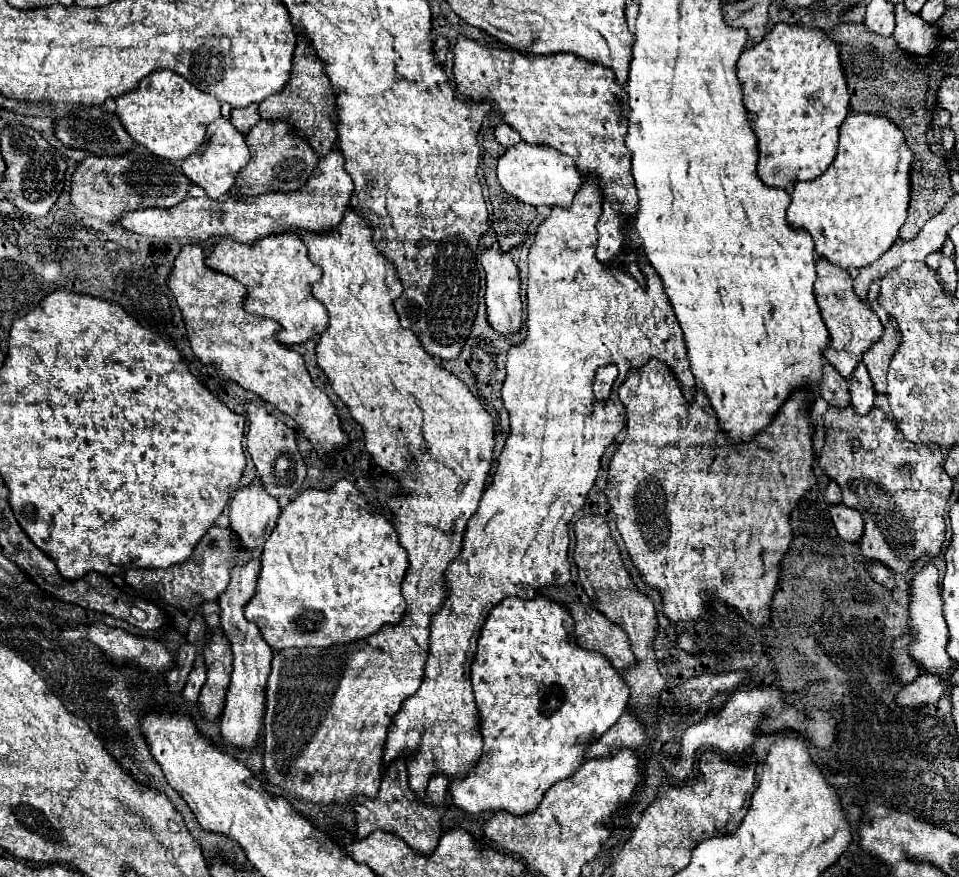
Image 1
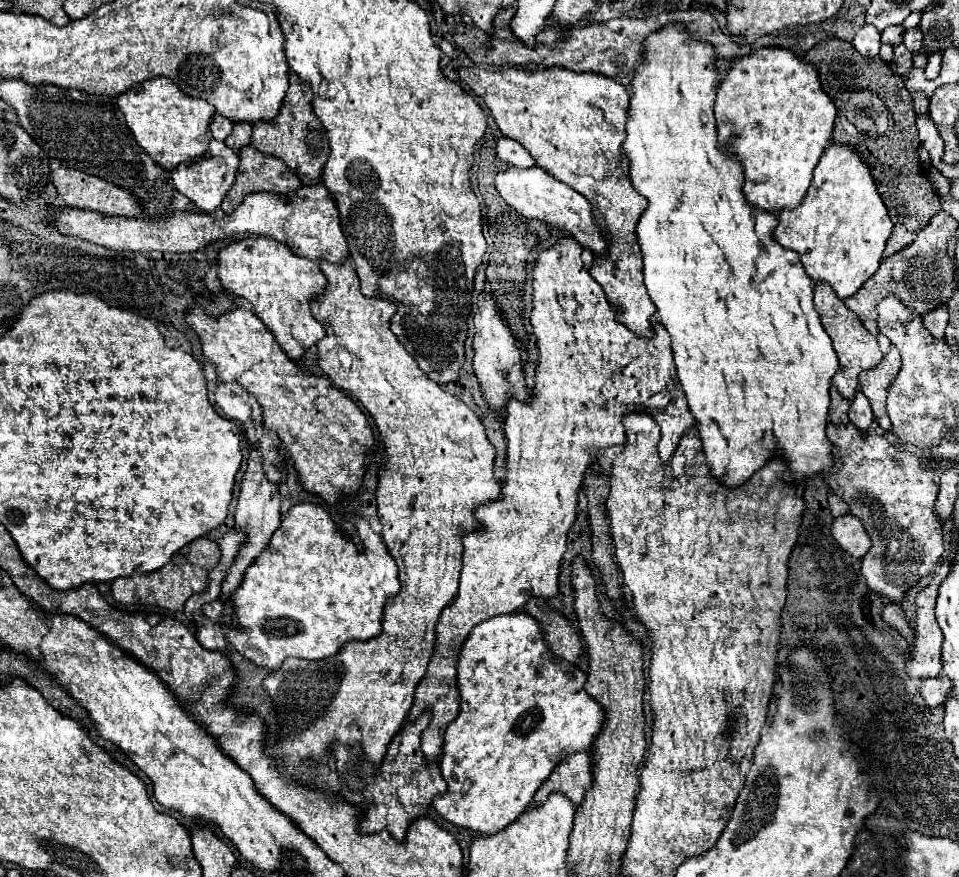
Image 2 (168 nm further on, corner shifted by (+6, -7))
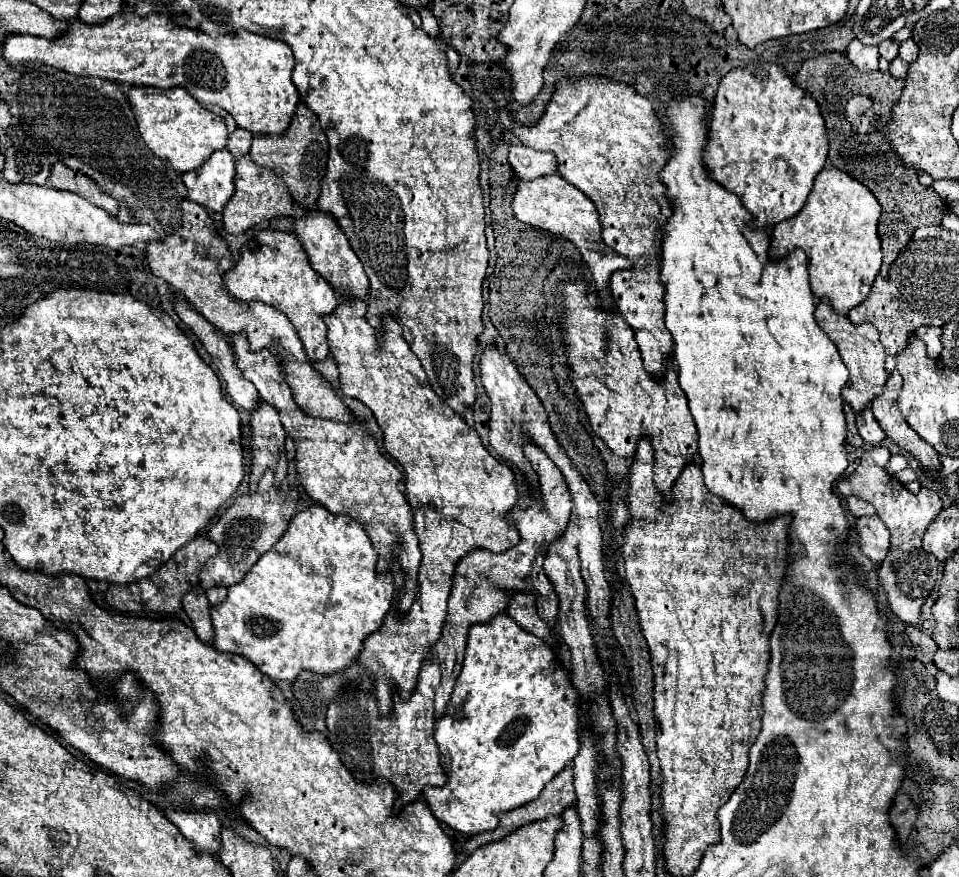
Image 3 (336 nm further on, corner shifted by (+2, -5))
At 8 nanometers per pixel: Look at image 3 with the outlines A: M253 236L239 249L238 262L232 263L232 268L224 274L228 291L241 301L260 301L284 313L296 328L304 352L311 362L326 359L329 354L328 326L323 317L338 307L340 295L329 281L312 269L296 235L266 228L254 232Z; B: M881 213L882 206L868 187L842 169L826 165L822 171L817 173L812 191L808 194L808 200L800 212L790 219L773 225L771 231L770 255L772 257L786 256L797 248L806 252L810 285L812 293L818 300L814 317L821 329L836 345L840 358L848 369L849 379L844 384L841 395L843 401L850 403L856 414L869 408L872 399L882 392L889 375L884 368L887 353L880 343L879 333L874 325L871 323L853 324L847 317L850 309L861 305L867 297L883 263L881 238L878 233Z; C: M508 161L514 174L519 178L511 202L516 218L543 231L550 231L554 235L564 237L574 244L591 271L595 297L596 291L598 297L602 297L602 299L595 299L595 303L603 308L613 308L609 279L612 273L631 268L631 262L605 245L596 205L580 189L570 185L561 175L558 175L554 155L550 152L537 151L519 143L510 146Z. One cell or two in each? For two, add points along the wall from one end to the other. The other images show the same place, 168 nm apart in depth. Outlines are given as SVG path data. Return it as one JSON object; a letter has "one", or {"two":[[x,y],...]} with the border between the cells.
{"A":"one","B":{"two":[[818,301],[826,297],[830,305],[838,313],[847,315]]},"C":{"two":[[556,172],[531,179],[519,179]]}}

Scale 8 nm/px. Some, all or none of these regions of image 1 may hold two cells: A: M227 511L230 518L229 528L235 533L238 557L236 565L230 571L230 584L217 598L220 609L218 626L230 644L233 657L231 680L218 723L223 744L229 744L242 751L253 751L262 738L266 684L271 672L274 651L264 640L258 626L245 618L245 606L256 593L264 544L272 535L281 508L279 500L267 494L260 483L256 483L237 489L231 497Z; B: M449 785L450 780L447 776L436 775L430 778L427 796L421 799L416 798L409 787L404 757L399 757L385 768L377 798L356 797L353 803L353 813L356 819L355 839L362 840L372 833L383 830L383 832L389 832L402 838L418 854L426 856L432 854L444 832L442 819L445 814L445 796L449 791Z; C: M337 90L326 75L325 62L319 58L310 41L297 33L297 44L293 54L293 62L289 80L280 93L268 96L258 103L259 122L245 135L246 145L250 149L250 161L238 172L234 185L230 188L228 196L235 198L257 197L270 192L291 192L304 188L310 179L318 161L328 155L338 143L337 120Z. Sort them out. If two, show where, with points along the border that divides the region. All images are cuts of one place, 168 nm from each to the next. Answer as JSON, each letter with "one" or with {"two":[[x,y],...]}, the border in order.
{"A":"one","B":"one","C":{"two":[[261,119],[284,119],[309,143],[313,151],[320,158]]}}

